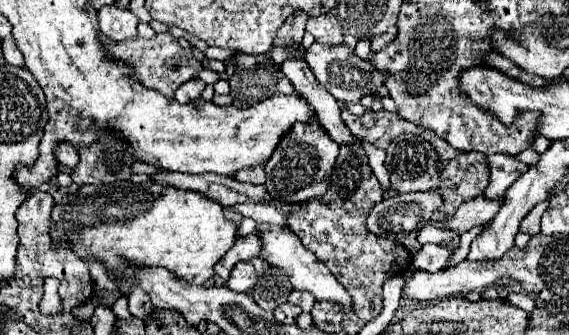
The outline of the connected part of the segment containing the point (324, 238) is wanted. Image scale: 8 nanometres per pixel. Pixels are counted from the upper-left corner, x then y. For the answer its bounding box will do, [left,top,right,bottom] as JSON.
[288,144,410,318]

